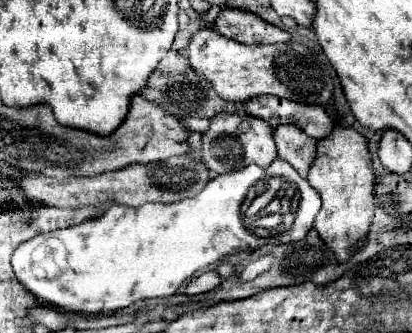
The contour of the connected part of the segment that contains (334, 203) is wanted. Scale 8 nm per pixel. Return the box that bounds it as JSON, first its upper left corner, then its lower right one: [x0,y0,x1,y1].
[308,119,376,261]

